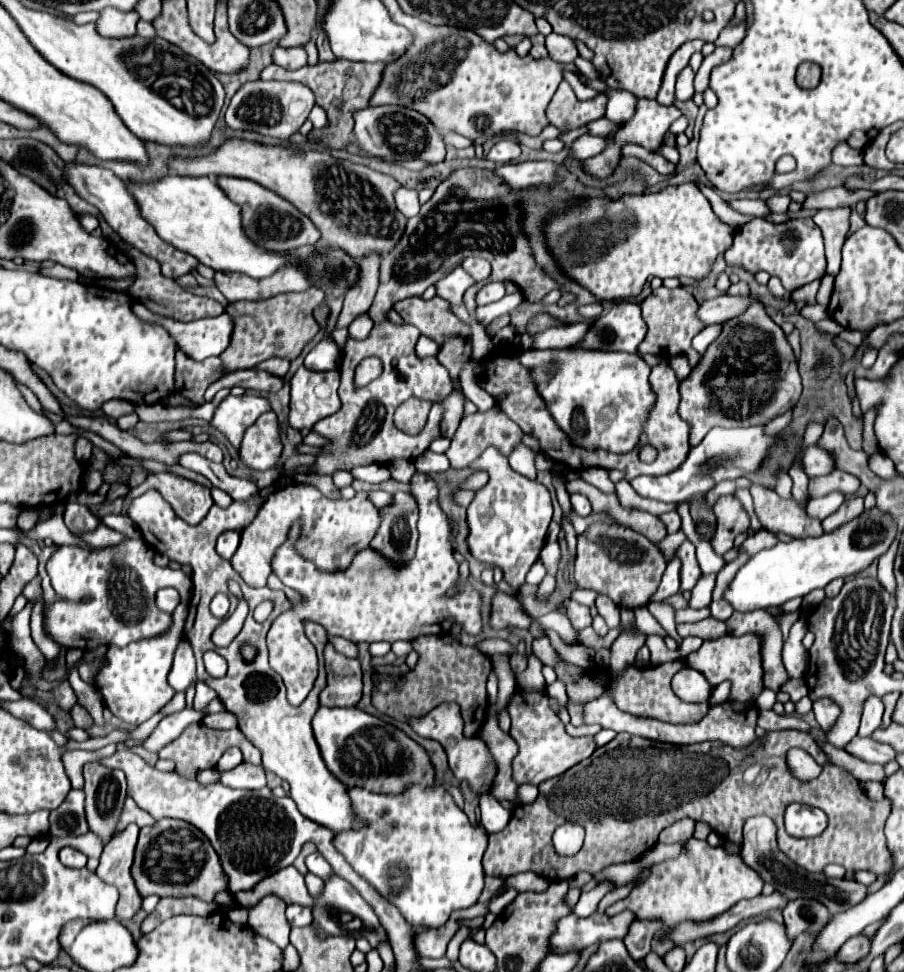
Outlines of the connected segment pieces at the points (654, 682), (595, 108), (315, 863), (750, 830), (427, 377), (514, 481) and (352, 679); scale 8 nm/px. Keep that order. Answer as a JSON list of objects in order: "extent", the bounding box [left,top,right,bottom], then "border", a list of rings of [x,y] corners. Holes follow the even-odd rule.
[{"extent":[612,660,704,722],"border":[[[682,660],[676,662],[666,662],[660,666],[648,666],[644,670],[638,670],[634,666],[630,666],[624,676],[614,682],[612,688],[612,698],[616,702],[616,706],[624,712],[636,714],[636,716],[646,716],[646,718],[656,718],[662,722],[688,722],[688,720],[698,720],[700,716],[704,716],[704,704],[684,704],[670,686],[670,680],[676,672],[680,672],[682,668],[686,668],[686,664]]]},{"extent":[546,82,608,134],"border":[[[562,82],[546,108],[546,118],[562,134],[566,134],[584,126],[586,122],[602,118],[606,114],[606,104],[608,92],[600,92],[594,98],[580,102],[576,100],[572,86],[568,82]]]},{"extent":[306,852,334,880],"border":[[[314,852],[314,854],[310,854],[310,856],[306,858],[306,866],[308,866],[308,870],[310,870],[312,874],[320,876],[322,880],[334,876],[334,874],[332,874],[332,868],[328,866],[328,862],[326,862],[318,852]]]},{"extent":[740,816,868,914],"border":[[[767,816],[759,818],[749,818],[743,828],[743,846],[740,852],[742,860],[756,870],[764,882],[770,882],[776,886],[778,892],[784,892],[786,896],[794,898],[814,898],[820,900],[824,906],[828,906],[828,910],[832,914],[840,914],[856,904],[860,904],[868,894],[868,886],[854,882],[854,880],[846,880],[846,878],[828,878],[824,874],[810,874],[804,872],[802,868],[796,868],[796,864],[792,864],[778,848],[776,848],[776,826],[774,822]]]},{"extent":[304,322,452,477],"border":[[[388,322],[388,324],[382,324],[380,328],[374,328],[366,340],[356,342],[348,338],[348,344],[344,348],[344,356],[340,362],[342,408],[336,414],[320,420],[320,424],[316,424],[314,432],[330,438],[330,444],[324,448],[326,454],[316,458],[314,468],[304,470],[304,472],[328,474],[332,477],[338,468],[348,470],[352,466],[370,464],[370,462],[388,464],[394,458],[406,458],[412,462],[428,448],[432,438],[440,436],[440,432],[436,430],[440,426],[440,406],[436,404],[436,400],[440,400],[440,396],[446,396],[452,390],[452,380],[448,376],[448,370],[436,358],[420,360],[416,356],[414,346],[416,346],[418,336],[420,332],[412,324],[396,326],[394,322]],[[366,356],[378,356],[384,362],[384,370],[380,378],[376,378],[374,382],[362,388],[356,388],[352,380],[354,370]],[[412,396],[432,402],[426,428],[416,436],[410,436],[394,426],[396,408]]]},{"extent":[468,448,552,588],"border":[[[488,448],[488,452],[484,452],[484,456],[480,456],[480,460],[472,466],[490,474],[486,488],[496,490],[496,508],[468,508],[470,552],[476,560],[502,568],[506,582],[514,588],[520,588],[526,572],[538,560],[546,540],[548,524],[552,520],[550,492],[540,482],[528,480],[526,476],[514,472],[508,466],[508,460],[498,456],[494,448]]]},{"extent":[320,644,362,706],"border":[[[330,644],[324,650],[328,684],[320,692],[322,706],[356,706],[362,698],[362,670],[358,660],[340,656]]]}]

